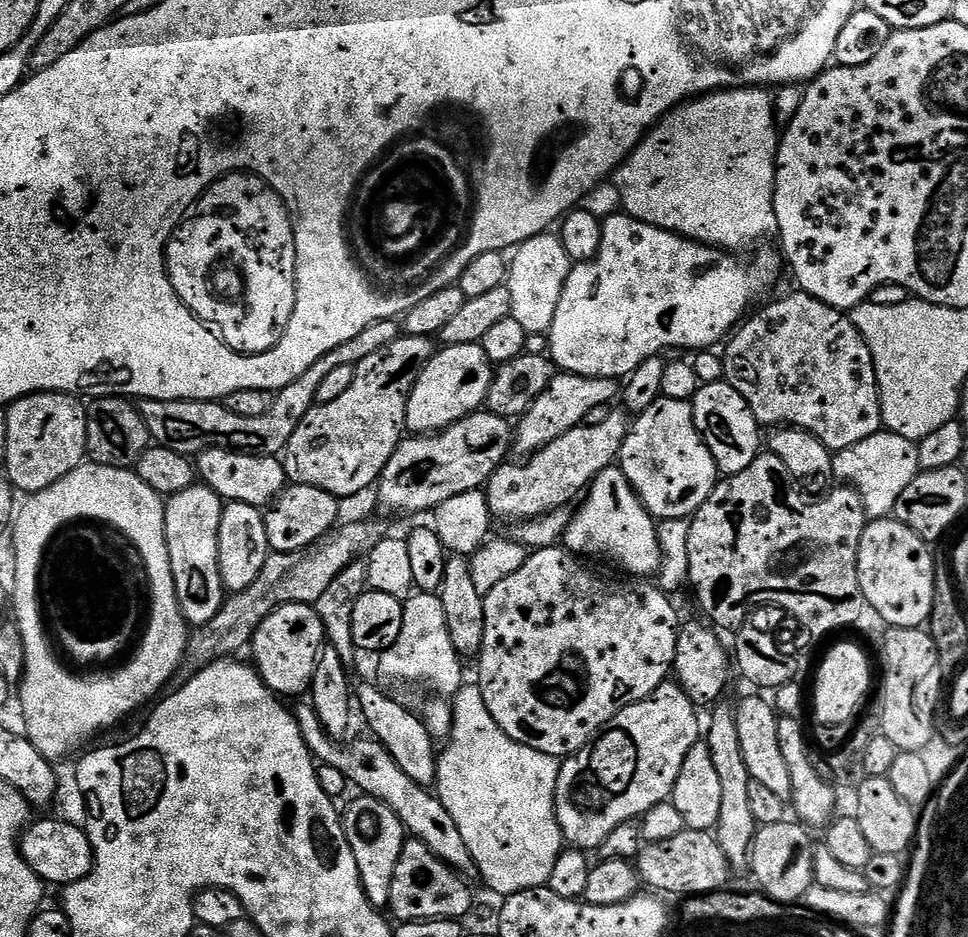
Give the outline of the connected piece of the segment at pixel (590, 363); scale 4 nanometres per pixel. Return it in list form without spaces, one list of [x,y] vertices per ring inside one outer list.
[[[617,214],[603,221],[602,246],[598,250],[595,260],[588,260],[585,264],[576,264],[569,277],[566,278],[565,288],[558,301],[558,308],[554,311],[554,318],[550,326],[548,337],[548,352],[550,359],[557,369],[573,372],[576,376],[589,376],[590,378],[610,378],[616,380],[631,377],[632,373],[640,369],[640,364],[646,362],[651,356],[659,356],[667,353],[667,348],[692,348],[691,350],[712,350],[717,347],[720,339],[723,341],[745,319],[746,313],[753,307],[752,303],[763,294],[767,288],[776,284],[780,276],[780,264],[782,268],[782,256],[775,247],[764,248],[752,261],[747,264],[739,255],[731,251],[723,251],[711,244],[695,243],[685,239],[676,232],[668,232],[658,226],[648,225],[638,221],[627,214]]]

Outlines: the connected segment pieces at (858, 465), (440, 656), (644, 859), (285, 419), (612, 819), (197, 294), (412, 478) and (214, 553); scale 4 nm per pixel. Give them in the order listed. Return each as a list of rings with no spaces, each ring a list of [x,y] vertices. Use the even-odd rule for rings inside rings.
[[[881,430],[870,438],[835,453],[832,458],[832,471],[837,481],[855,488],[862,498],[865,517],[882,520],[895,513],[898,498],[902,498],[902,490],[906,490],[906,486],[914,482],[914,478],[920,475],[922,469],[913,441]]]
[[[417,591],[403,601],[404,617],[402,618],[402,634],[398,634],[398,642],[385,652],[379,653],[380,672],[388,680],[405,680],[408,684],[429,684],[433,693],[444,698],[455,696],[459,688],[466,683],[462,657],[454,650],[454,642],[450,642],[450,630],[446,630],[446,614],[442,611],[439,595]]]
[[[685,830],[674,834],[674,838],[666,838],[666,842],[645,843],[634,863],[645,889],[656,894],[669,892],[679,898],[727,889],[728,879],[734,875],[732,865],[728,863],[726,854],[722,854],[722,846],[712,832]]]
[[[383,320],[366,326],[362,334],[350,338],[350,342],[342,342],[342,346],[318,358],[302,378],[294,378],[290,386],[275,393],[270,410],[266,410],[266,414],[258,414],[258,418],[242,418],[242,414],[234,414],[223,403],[206,400],[140,400],[140,417],[146,422],[149,437],[157,445],[189,458],[199,456],[207,448],[229,448],[255,456],[280,456],[288,447],[294,430],[298,430],[300,419],[316,404],[318,386],[330,375],[330,370],[360,364],[362,358],[374,354],[374,350],[382,350],[382,346],[397,340],[401,334],[401,325],[396,320]]]
[[[665,682],[659,684],[645,700],[634,702],[630,706],[622,709],[618,715],[612,719],[607,728],[603,729],[591,742],[583,748],[581,752],[574,756],[569,756],[561,763],[560,773],[558,774],[558,786],[556,787],[556,817],[558,818],[558,826],[562,830],[565,841],[571,847],[581,850],[599,849],[602,842],[606,842],[608,835],[623,824],[630,824],[639,821],[654,806],[665,803],[671,797],[674,790],[674,782],[678,782],[678,770],[682,770],[682,762],[686,762],[686,754],[690,754],[690,750],[695,744],[701,743],[702,740],[702,720],[698,717],[698,709],[696,705],[690,702],[690,698],[686,698],[686,694],[682,690],[682,686],[675,682]]]
[[[243,170],[221,175],[172,233],[166,259],[168,277],[172,279],[180,301],[203,324],[207,324],[226,347],[246,356],[257,356],[274,348],[284,337],[296,301],[296,231],[292,229],[292,213],[288,205],[265,180]],[[224,276],[231,277],[238,286],[242,286],[242,292],[237,296],[218,294],[214,281],[216,277]]]
[[[487,410],[471,412],[466,418],[454,422],[448,428],[431,434],[412,434],[401,439],[394,450],[390,462],[382,470],[374,493],[380,504],[388,512],[428,512],[431,513],[446,498],[483,489],[490,477],[509,459],[514,448],[514,424],[507,416],[499,416]]]
[[[195,482],[180,493],[167,497],[164,506],[164,533],[170,554],[170,570],[174,574],[176,604],[180,607],[183,623],[188,626],[199,626],[210,622],[210,618],[218,614],[226,599],[226,589],[218,562],[218,530],[225,505],[225,501],[221,500],[217,492],[210,490],[207,484]]]

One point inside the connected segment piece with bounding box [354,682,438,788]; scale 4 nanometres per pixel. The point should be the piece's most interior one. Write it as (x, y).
(407, 739)

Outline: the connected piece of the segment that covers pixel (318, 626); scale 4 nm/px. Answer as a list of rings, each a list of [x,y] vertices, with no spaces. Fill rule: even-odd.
[[[287,604],[271,612],[252,635],[250,660],[264,679],[264,685],[277,696],[289,698],[300,696],[303,692],[305,695],[312,687],[314,666],[325,643],[324,627],[315,607],[310,604]]]

